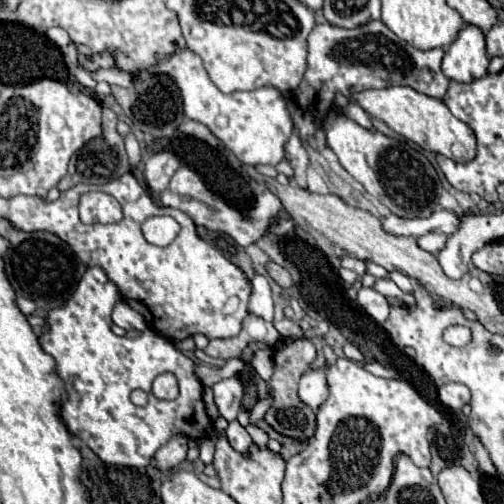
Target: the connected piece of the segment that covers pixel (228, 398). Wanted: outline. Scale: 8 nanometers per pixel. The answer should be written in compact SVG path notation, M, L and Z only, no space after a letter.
M231 377L231 379L223 379L223 381L215 383L213 385L213 397L215 397L219 417L227 419L229 423L235 421L239 407L241 407L241 399L243 399L241 381L237 377Z

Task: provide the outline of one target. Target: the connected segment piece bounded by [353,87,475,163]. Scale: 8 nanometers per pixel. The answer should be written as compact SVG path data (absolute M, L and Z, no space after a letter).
M385 87L385 89L365 89L353 93L359 107L363 107L371 117L381 119L393 131L403 135L405 139L417 143L425 151L441 153L453 161L467 163L475 157L475 135L473 131L451 115L451 111L443 105L441 99L433 99L425 93L419 93L411 87Z

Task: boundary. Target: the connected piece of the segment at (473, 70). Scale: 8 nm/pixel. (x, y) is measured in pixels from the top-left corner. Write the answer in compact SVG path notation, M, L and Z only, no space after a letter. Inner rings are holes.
M465 25L457 39L449 45L441 69L445 77L459 81L459 83L471 83L473 79L479 79L487 73L489 55L485 51L485 35L475 25Z

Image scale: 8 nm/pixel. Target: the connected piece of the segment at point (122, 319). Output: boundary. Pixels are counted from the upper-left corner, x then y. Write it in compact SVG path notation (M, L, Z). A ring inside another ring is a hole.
M123 299L113 309L113 323L127 331L145 331L147 329L143 315L139 315L135 309L131 309Z

